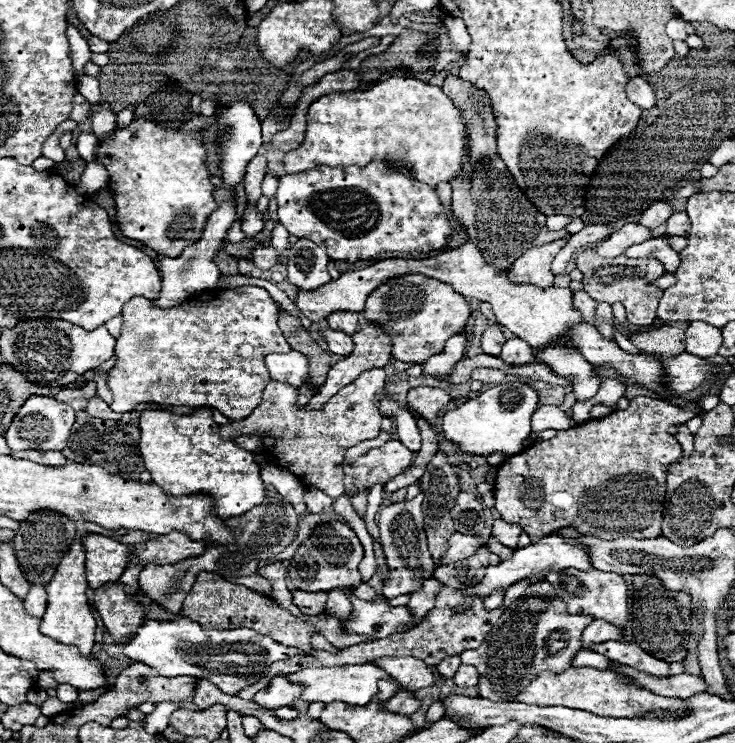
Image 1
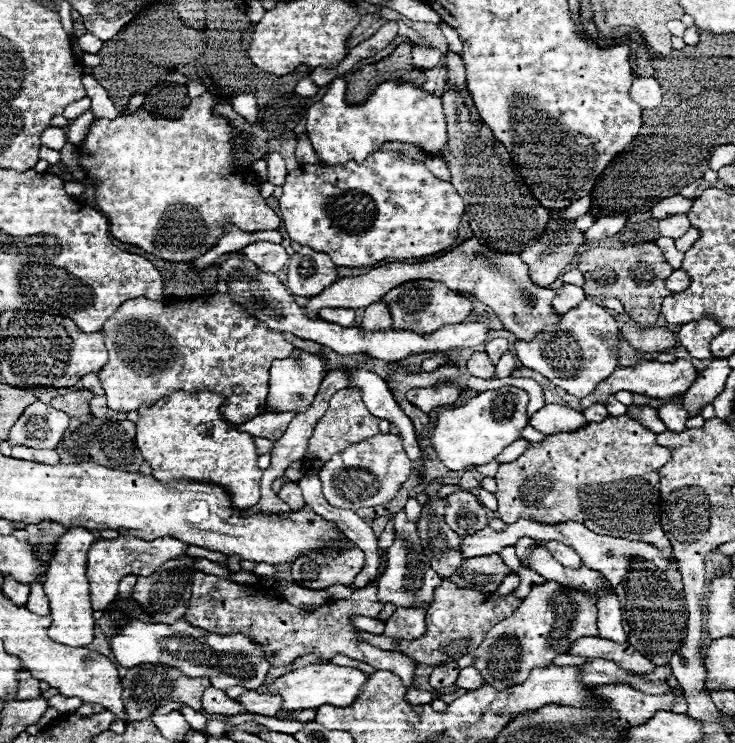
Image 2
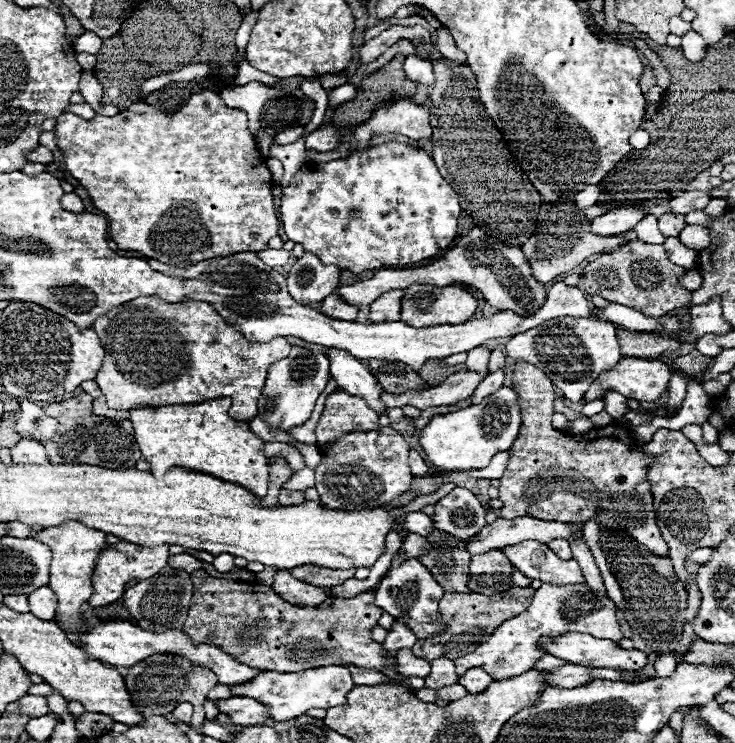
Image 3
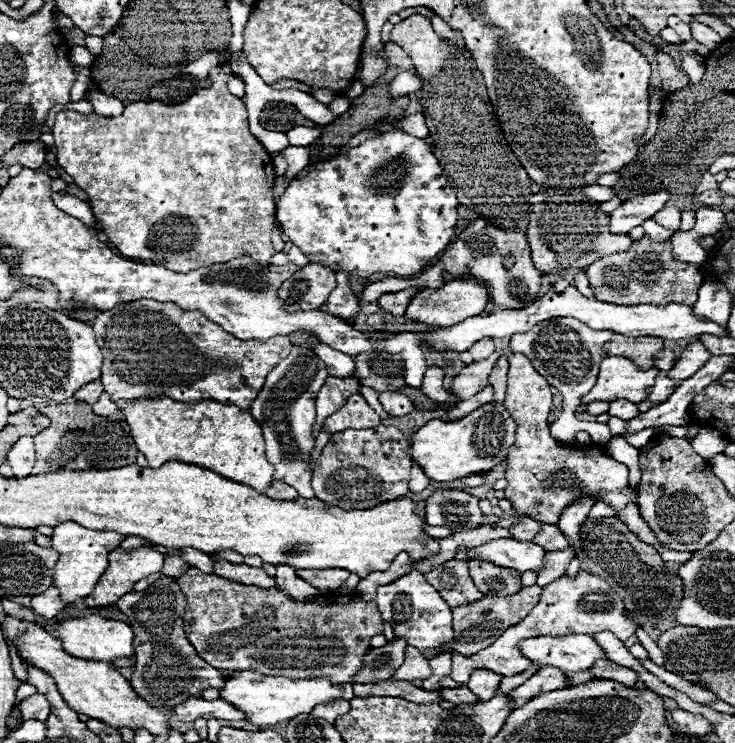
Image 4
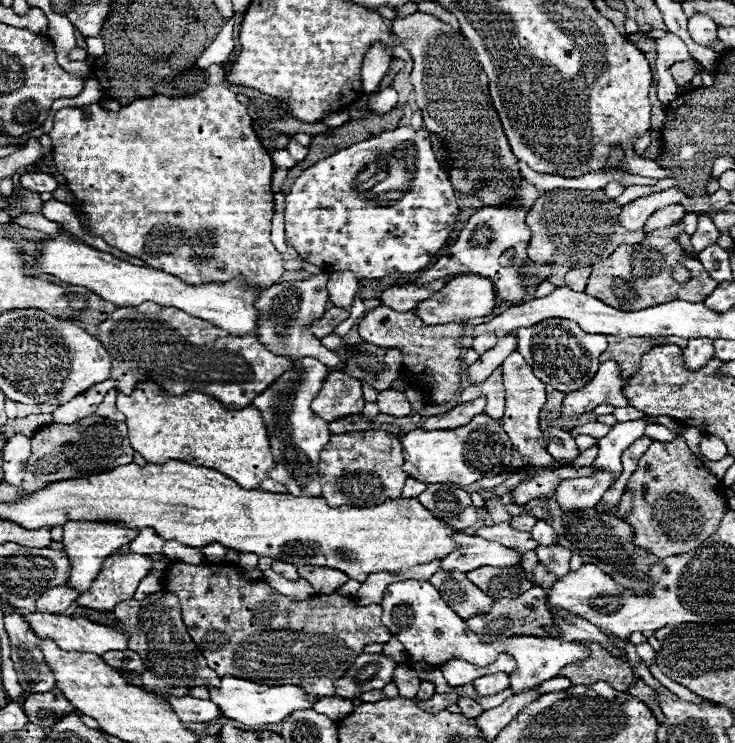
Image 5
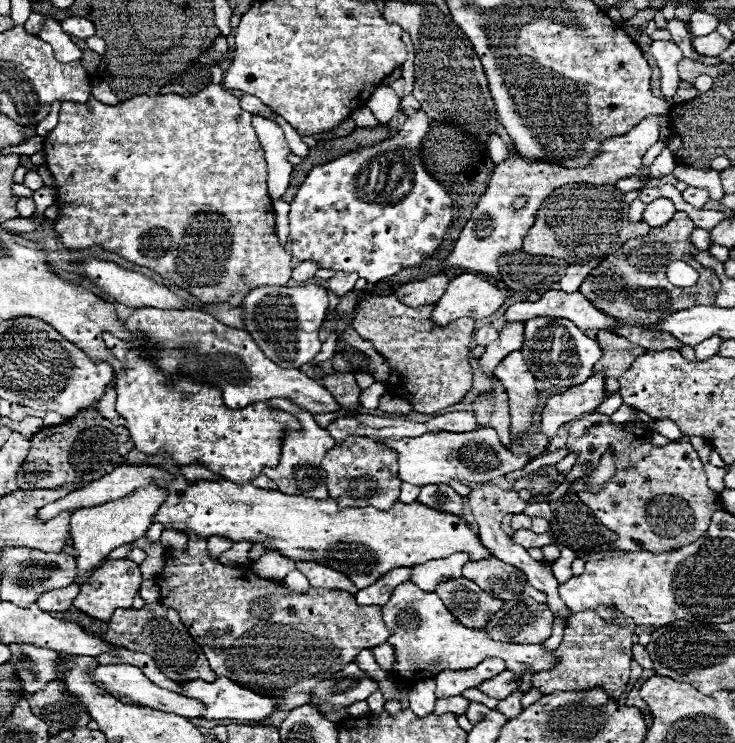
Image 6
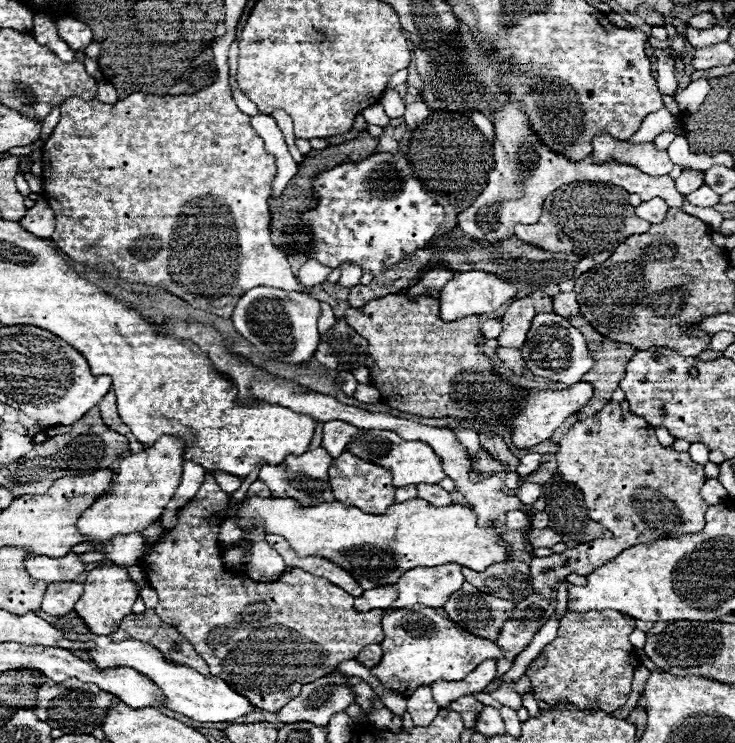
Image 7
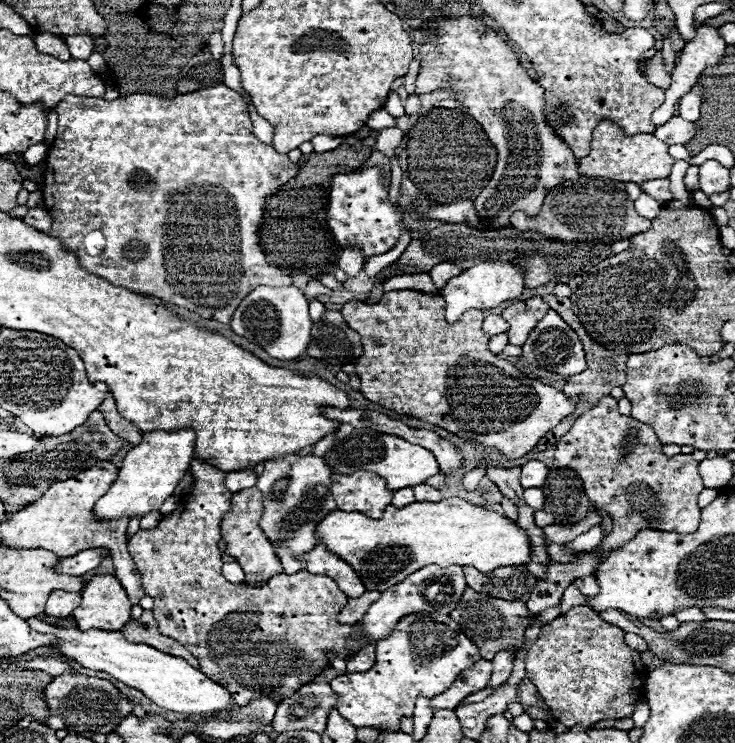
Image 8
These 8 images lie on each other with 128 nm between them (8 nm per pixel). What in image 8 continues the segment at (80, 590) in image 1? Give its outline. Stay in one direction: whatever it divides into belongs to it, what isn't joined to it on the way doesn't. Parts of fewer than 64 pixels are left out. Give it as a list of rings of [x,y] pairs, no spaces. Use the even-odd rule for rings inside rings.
[[[182,428],[180,432],[144,432],[140,444],[136,444],[126,458],[122,460],[122,468],[118,472],[118,480],[112,488],[96,502],[94,514],[106,520],[118,520],[122,516],[144,516],[152,510],[160,510],[162,502],[172,496],[178,482],[190,468],[194,456],[194,432]]]

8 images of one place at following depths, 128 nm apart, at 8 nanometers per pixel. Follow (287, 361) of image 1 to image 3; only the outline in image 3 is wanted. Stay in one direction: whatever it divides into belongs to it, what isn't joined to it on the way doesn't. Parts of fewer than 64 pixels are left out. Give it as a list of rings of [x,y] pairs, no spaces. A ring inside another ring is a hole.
[[[294,346],[290,356],[284,360],[278,360],[268,368],[268,378],[262,390],[262,396],[258,400],[258,416],[274,430],[280,428],[284,432],[290,432],[290,428],[304,424],[308,416],[314,410],[314,404],[324,390],[324,386],[330,380],[328,372],[328,358],[324,354]]]

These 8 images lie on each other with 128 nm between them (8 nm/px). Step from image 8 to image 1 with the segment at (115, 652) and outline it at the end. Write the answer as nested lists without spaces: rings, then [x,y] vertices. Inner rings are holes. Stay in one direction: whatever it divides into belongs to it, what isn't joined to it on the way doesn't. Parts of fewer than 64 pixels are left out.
[[[352,664],[352,666],[336,666],[336,668],[304,668],[288,676],[292,684],[304,684],[304,692],[300,700],[304,702],[346,702],[352,706],[364,706],[378,694],[378,680],[390,680],[390,676],[374,664]]]

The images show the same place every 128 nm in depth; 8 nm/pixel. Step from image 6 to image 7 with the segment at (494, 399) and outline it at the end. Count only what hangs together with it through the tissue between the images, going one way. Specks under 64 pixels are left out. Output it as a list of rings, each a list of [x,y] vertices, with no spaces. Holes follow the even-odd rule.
[[[480,434],[480,444],[482,448],[498,462],[502,462],[506,466],[506,486],[510,490],[516,490],[520,484],[518,484],[518,474],[516,474],[516,468],[518,468],[518,458],[508,450],[506,442],[500,438],[500,436],[488,436],[488,434]]]

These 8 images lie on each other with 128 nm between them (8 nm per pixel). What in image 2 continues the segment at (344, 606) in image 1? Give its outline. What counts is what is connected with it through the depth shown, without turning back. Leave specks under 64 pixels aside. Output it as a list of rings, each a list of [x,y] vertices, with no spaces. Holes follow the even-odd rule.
[[[354,616],[354,626],[362,632],[370,632],[370,634],[376,634],[380,636],[384,632],[384,622],[380,620],[374,620],[374,618],[362,618],[362,616]]]

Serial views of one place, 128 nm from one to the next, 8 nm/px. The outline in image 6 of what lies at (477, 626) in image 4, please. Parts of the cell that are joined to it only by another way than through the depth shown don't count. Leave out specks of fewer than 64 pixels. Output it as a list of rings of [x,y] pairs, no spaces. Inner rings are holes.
[[[525,598],[521,602],[504,602],[504,608],[492,616],[486,632],[492,640],[508,640],[514,644],[542,644],[552,632],[554,614],[546,603]]]

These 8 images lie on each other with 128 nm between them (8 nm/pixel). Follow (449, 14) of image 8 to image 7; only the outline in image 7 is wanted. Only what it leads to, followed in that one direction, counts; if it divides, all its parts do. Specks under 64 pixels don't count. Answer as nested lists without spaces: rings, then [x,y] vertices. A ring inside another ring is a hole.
[[[514,100],[496,102],[492,106],[492,124],[494,124],[494,160],[496,166],[488,176],[484,192],[474,200],[470,208],[458,214],[458,226],[472,238],[478,240],[504,240],[514,234],[516,224],[534,224],[540,218],[542,204],[548,194],[558,190],[564,184],[576,180],[594,180],[594,182],[612,182],[622,186],[628,192],[640,194],[642,200],[662,198],[672,208],[682,208],[682,194],[676,190],[670,176],[648,176],[634,166],[626,164],[592,164],[590,158],[582,162],[572,162],[558,152],[552,152],[530,128],[528,116],[522,112],[522,104]]]

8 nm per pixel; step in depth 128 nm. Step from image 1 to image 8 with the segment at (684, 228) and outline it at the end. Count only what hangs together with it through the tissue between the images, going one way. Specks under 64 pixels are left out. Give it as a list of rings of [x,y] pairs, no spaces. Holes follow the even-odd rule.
[[[642,192],[642,194],[638,196],[638,200],[634,200],[634,208],[636,208],[636,212],[638,212],[640,216],[644,216],[644,218],[648,218],[648,220],[654,220],[662,206],[660,206],[652,196],[648,196],[648,194]]]

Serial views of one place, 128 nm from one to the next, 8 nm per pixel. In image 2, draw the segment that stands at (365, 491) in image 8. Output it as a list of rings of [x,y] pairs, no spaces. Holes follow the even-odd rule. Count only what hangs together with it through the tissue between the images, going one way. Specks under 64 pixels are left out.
[[[376,434],[368,440],[362,440],[358,444],[350,444],[340,456],[332,456],[322,470],[318,472],[322,482],[322,492],[328,504],[334,508],[348,508],[348,510],[360,510],[368,506],[378,506],[390,502],[402,484],[412,474],[412,462],[404,452],[402,440],[396,434]]]

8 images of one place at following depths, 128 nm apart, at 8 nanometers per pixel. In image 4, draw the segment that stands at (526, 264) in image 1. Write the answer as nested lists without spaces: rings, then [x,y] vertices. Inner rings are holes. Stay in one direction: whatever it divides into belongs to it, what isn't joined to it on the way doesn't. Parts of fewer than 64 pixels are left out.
[[[552,188],[530,198],[528,210],[528,244],[532,248],[532,262],[540,272],[588,268],[602,256],[624,252],[632,246],[628,234],[608,232],[608,212],[600,210],[600,204],[588,198],[582,190]]]

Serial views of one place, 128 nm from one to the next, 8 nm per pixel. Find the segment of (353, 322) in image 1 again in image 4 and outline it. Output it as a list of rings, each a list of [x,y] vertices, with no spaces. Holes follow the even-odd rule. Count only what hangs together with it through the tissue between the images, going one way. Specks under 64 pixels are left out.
[[[336,272],[336,288],[332,290],[326,306],[330,314],[340,318],[352,318],[358,312],[358,298],[350,290],[348,272]]]

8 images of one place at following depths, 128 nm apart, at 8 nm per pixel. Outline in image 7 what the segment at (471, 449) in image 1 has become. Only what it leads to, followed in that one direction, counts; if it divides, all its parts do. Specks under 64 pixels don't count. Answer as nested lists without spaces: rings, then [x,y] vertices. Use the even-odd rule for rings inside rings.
[[[362,430],[360,434],[352,436],[350,442],[344,448],[346,452],[352,452],[354,456],[380,464],[382,468],[390,468],[394,480],[392,484],[396,488],[400,486],[408,486],[408,484],[438,484],[444,478],[442,472],[442,464],[440,458],[434,454],[434,450],[424,444],[424,442],[408,442],[402,440],[396,432],[388,432],[388,430]],[[480,450],[478,460],[470,460],[470,462],[472,462],[472,468],[476,472],[484,472],[484,474],[496,474],[496,472],[500,472],[498,460],[492,460],[490,454],[486,454],[484,450]],[[526,454],[526,456],[520,460],[518,470],[516,470],[516,472],[520,474],[520,478],[526,480],[530,474],[534,474],[534,472],[538,470],[538,466],[540,466],[540,460],[542,460],[540,454]]]

